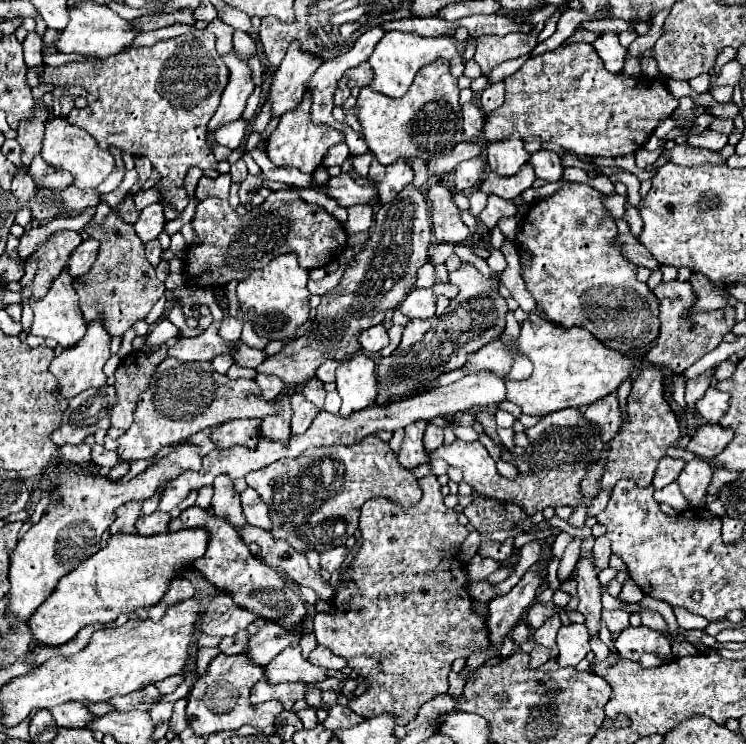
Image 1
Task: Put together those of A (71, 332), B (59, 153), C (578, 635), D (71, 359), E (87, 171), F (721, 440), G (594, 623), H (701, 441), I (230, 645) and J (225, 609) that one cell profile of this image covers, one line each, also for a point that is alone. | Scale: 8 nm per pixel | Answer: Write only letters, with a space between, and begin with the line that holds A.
A
B E
C
D
F H
G
I
J

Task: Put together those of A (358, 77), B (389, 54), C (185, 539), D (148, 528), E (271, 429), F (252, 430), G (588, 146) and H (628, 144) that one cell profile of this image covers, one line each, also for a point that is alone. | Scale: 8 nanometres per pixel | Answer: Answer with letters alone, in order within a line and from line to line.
A
B
C
D
E
F
G H

